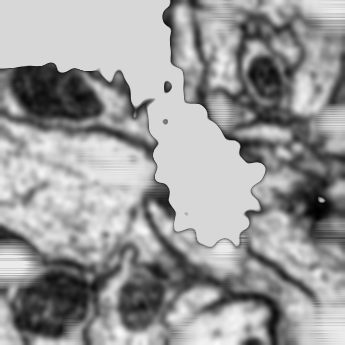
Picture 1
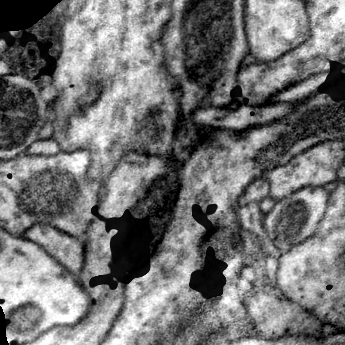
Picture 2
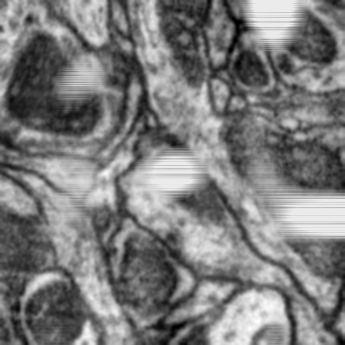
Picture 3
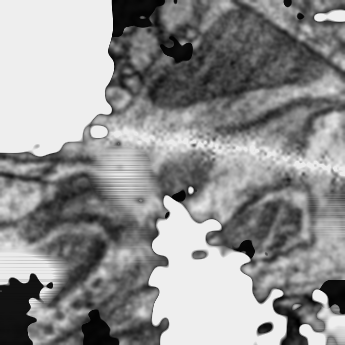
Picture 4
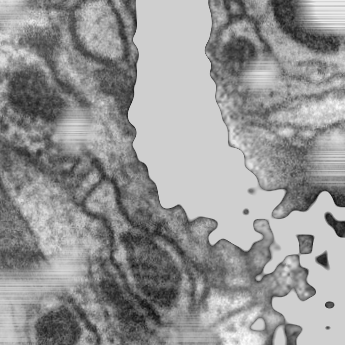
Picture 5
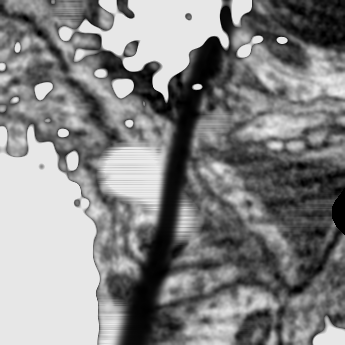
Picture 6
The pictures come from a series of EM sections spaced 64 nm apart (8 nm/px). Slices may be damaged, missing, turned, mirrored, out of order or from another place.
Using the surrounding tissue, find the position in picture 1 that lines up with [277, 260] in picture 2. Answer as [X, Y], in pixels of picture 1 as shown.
[291, 106]

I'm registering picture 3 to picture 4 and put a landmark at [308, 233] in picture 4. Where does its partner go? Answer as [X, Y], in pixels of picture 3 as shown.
[151, 316]

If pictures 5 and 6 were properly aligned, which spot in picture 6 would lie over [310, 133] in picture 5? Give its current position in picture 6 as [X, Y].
[305, 143]

